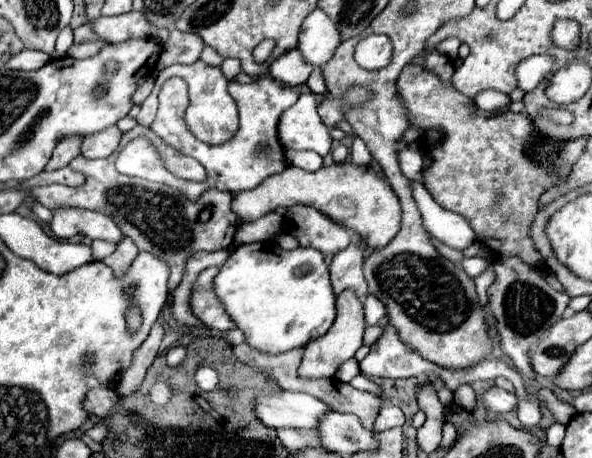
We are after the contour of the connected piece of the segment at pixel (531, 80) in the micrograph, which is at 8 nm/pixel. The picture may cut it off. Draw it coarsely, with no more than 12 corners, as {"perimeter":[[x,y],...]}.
{"perimeter":[[531,56],[517,68],[519,88],[535,90],[553,74],[553,56]]}

